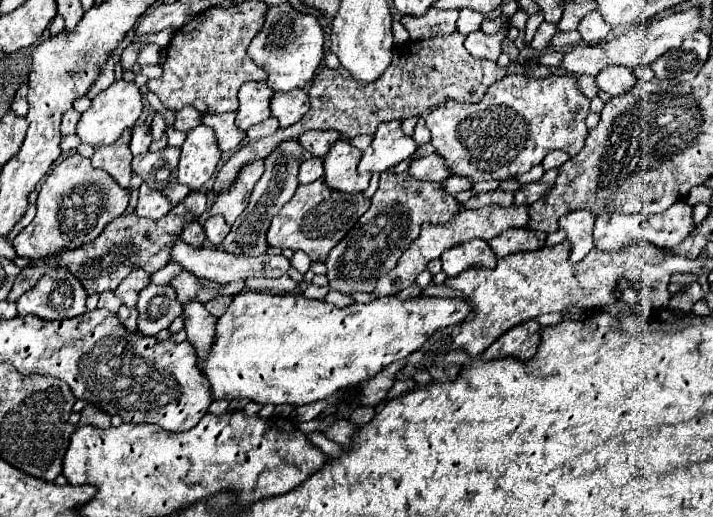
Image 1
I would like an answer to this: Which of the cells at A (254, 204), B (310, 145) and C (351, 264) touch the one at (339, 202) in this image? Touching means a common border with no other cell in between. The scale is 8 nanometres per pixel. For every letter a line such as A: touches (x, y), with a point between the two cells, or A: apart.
A: touches (276, 213)
B: apart
C: touches (348, 230)

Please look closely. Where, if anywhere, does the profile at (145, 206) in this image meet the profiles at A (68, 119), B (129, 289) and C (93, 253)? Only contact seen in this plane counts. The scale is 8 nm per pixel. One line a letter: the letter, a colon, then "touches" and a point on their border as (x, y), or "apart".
A: apart
B: apart
C: touches (150, 217)

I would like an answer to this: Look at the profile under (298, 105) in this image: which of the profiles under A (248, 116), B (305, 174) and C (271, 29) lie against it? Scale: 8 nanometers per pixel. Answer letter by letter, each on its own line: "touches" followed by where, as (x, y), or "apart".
A: touches (269, 103)
B: apart
C: touches (290, 89)

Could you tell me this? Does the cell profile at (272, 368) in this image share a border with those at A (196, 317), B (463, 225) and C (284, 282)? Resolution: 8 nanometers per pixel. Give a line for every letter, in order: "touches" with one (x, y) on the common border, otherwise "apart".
A: touches (211, 341)
B: touches (386, 295)
C: touches (270, 292)

